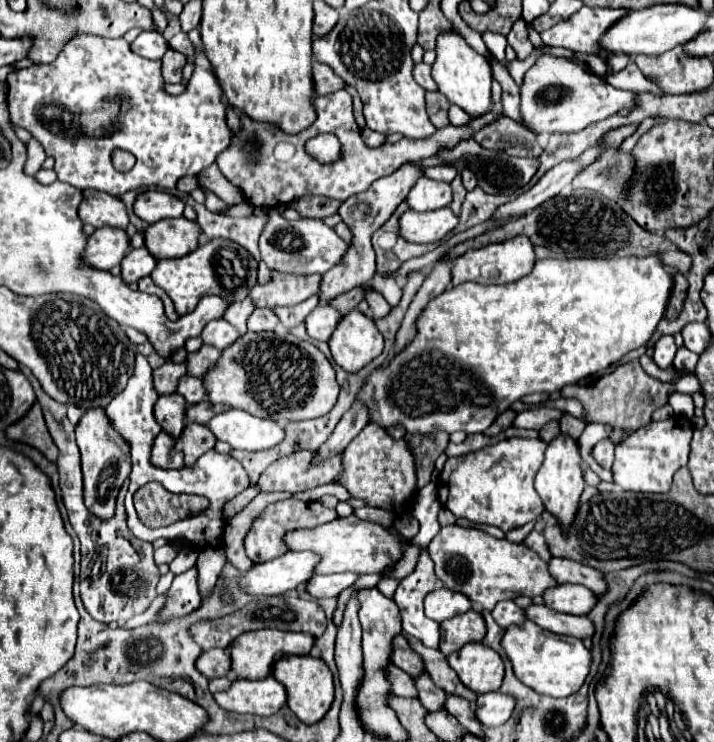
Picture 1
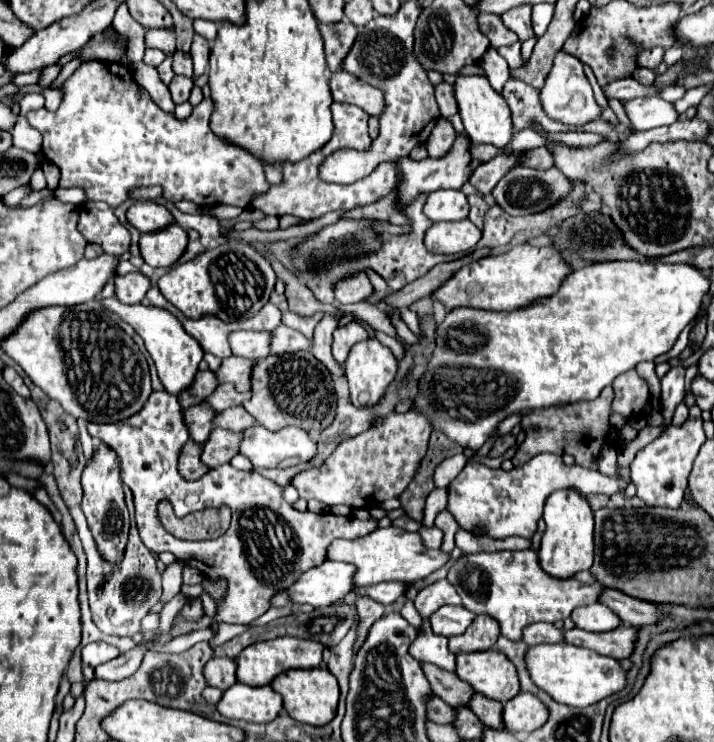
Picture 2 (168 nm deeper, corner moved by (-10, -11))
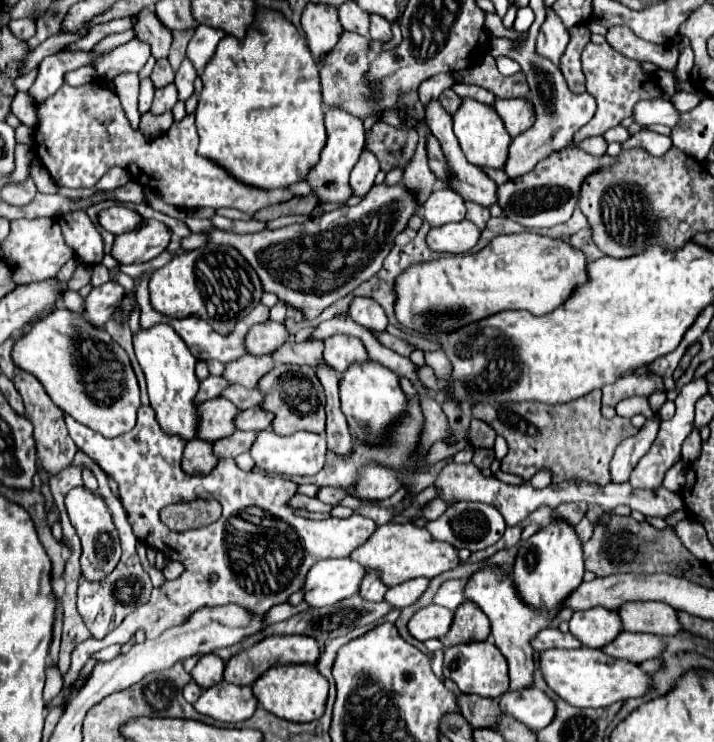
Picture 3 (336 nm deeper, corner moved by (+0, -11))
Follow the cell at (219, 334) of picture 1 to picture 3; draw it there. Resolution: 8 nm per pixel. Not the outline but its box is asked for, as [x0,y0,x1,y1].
[244,320,288,356]

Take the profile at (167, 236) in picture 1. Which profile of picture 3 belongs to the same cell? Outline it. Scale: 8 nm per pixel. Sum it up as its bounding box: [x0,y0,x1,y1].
[112,220,172,264]

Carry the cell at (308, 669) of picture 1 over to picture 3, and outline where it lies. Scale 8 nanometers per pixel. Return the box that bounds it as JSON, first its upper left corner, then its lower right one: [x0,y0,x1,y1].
[252,664,328,722]

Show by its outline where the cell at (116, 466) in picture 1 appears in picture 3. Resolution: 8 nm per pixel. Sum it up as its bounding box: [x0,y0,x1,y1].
[66,486,120,580]

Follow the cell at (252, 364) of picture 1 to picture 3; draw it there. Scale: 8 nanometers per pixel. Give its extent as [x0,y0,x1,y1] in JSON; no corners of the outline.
[258,364,324,436]

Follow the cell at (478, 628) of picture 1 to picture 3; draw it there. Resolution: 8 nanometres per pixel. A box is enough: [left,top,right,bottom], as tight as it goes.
[440,602,490,646]

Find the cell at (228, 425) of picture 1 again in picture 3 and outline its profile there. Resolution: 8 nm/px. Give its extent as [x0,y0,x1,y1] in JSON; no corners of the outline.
[250,430,326,476]

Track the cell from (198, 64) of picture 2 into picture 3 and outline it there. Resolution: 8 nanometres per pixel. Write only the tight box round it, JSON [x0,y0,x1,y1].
[174,58,198,100]

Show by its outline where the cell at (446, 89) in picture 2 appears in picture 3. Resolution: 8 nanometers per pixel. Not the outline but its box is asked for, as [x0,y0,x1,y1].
[438,90,460,114]

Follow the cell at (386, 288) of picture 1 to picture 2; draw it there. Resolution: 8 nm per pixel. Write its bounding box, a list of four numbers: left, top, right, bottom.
[402,310,422,336]

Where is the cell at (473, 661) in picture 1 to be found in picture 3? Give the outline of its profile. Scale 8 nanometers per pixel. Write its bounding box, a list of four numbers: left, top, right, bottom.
[444,640,510,698]

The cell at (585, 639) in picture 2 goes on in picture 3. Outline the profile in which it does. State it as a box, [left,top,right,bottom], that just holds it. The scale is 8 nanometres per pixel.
[602,632,664,664]

